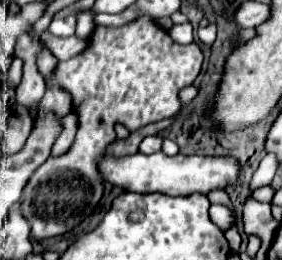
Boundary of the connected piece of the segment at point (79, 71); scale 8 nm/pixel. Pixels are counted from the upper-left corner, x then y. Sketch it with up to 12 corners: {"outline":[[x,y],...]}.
{"outline":[[155,18],[95,26],[49,86],[71,94],[77,136],[29,178],[35,240],[93,214],[99,160],[181,110],[197,44]]}

